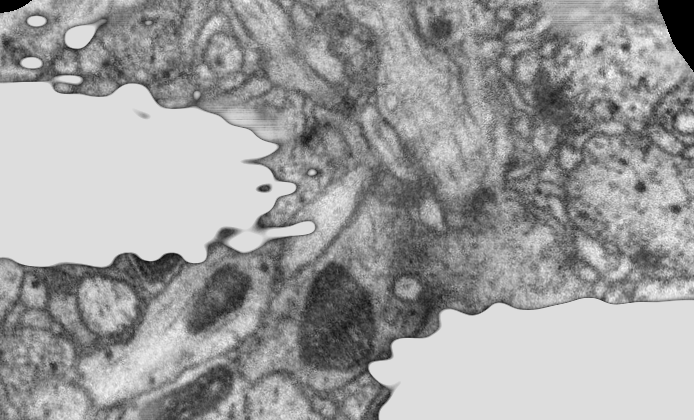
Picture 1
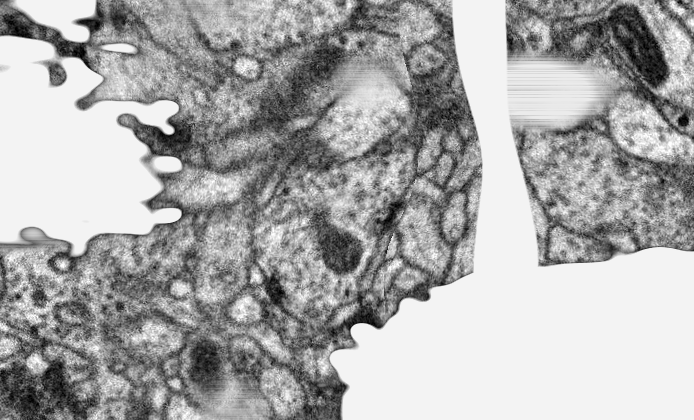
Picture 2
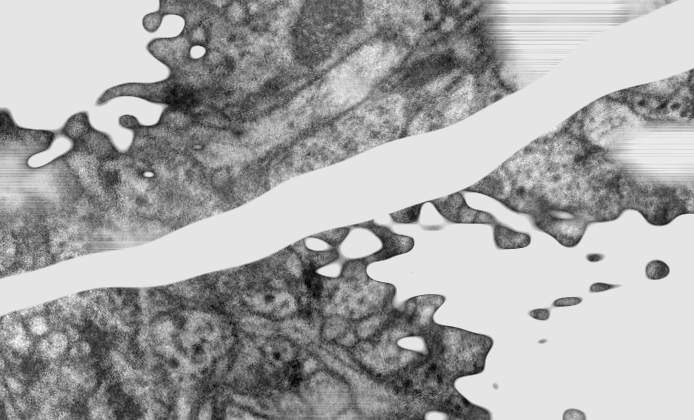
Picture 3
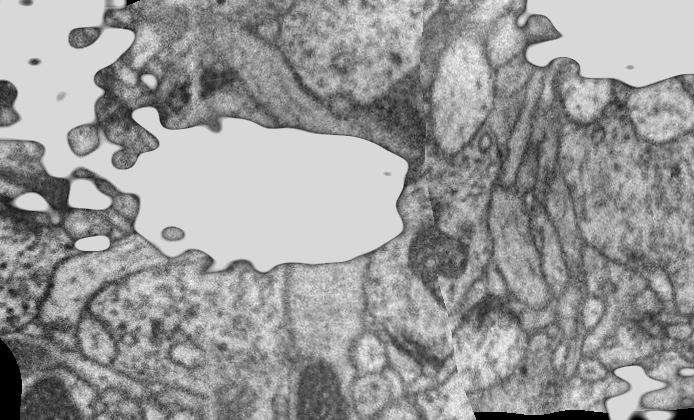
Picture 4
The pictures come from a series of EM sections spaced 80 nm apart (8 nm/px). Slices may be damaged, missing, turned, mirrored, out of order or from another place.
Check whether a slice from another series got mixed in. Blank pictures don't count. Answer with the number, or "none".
none

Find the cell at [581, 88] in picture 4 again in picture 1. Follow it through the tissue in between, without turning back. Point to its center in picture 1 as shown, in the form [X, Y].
[104, 305]

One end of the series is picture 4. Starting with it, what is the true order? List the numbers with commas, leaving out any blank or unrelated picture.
4, 2, 3, 1

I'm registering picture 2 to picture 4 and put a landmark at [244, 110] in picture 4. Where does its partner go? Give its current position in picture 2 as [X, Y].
[157, 60]

